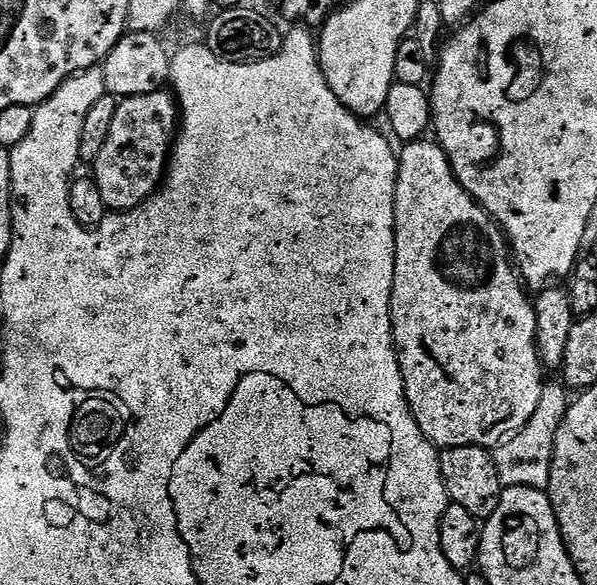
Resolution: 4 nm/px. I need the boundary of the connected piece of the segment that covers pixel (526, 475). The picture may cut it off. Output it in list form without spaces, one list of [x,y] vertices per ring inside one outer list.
[[[547,382],[543,389],[542,399],[538,403],[538,409],[534,411],[530,421],[522,430],[517,431],[515,435],[495,448],[493,455],[498,467],[501,486],[538,488],[540,490],[547,488],[558,429],[570,406],[570,398],[568,399],[567,394],[569,395],[569,392],[561,382]]]

